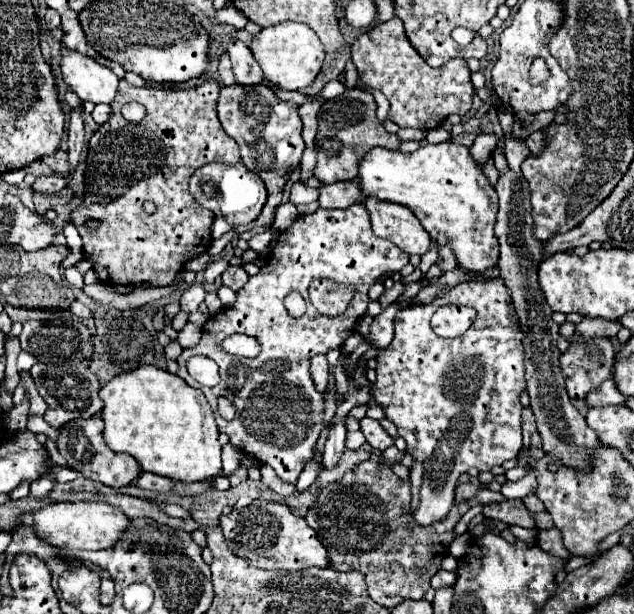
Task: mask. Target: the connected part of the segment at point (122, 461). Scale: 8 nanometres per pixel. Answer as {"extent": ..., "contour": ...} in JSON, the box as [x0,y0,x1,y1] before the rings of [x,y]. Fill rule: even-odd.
{"extent":[59,417,141,489],"contour":[[[91,417],[91,419],[83,419],[83,421],[73,421],[67,427],[61,429],[59,433],[59,453],[67,459],[69,467],[83,473],[87,479],[99,481],[103,485],[109,485],[113,489],[131,485],[135,481],[135,477],[139,477],[141,473],[141,465],[127,453],[115,453],[107,447],[107,443],[103,441],[103,421],[101,417]]]}

